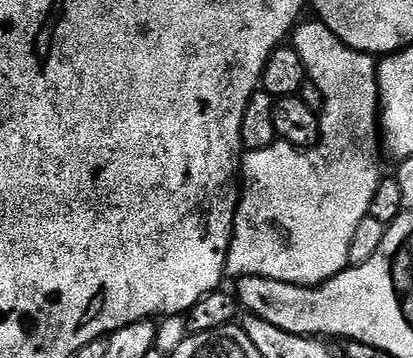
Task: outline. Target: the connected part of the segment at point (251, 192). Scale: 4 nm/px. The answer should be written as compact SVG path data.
M322 21L315 23L300 22L293 32L293 46L301 61L307 66L310 82L323 94L323 106L319 116L319 143L310 149L300 149L282 141L270 143L265 149L247 151L241 159L241 194L239 208L235 211L235 232L231 234L231 248L227 254L227 271L235 277L256 275L266 279L276 279L286 283L296 283L298 287L313 287L339 275L349 263L349 245L353 241L353 233L357 233L357 225L371 214L373 193L377 193L377 185L381 178L379 172L379 151L381 155L381 116L379 114L379 73L377 59L365 51L354 51L330 31Z

